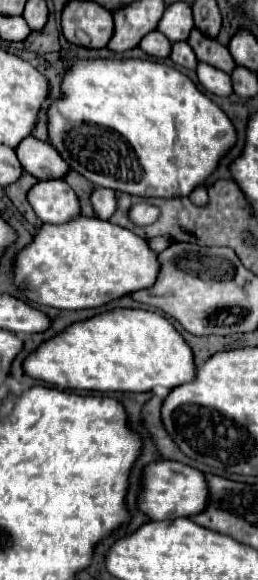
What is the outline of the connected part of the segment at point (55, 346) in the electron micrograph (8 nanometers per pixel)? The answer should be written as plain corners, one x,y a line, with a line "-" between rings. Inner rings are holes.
112,309
84,321
68,325
52,339
40,343
36,351
22,361
26,375
56,385
60,389
78,391
150,391
156,385
172,389
194,379
194,357
182,335
166,321
166,317
146,309

